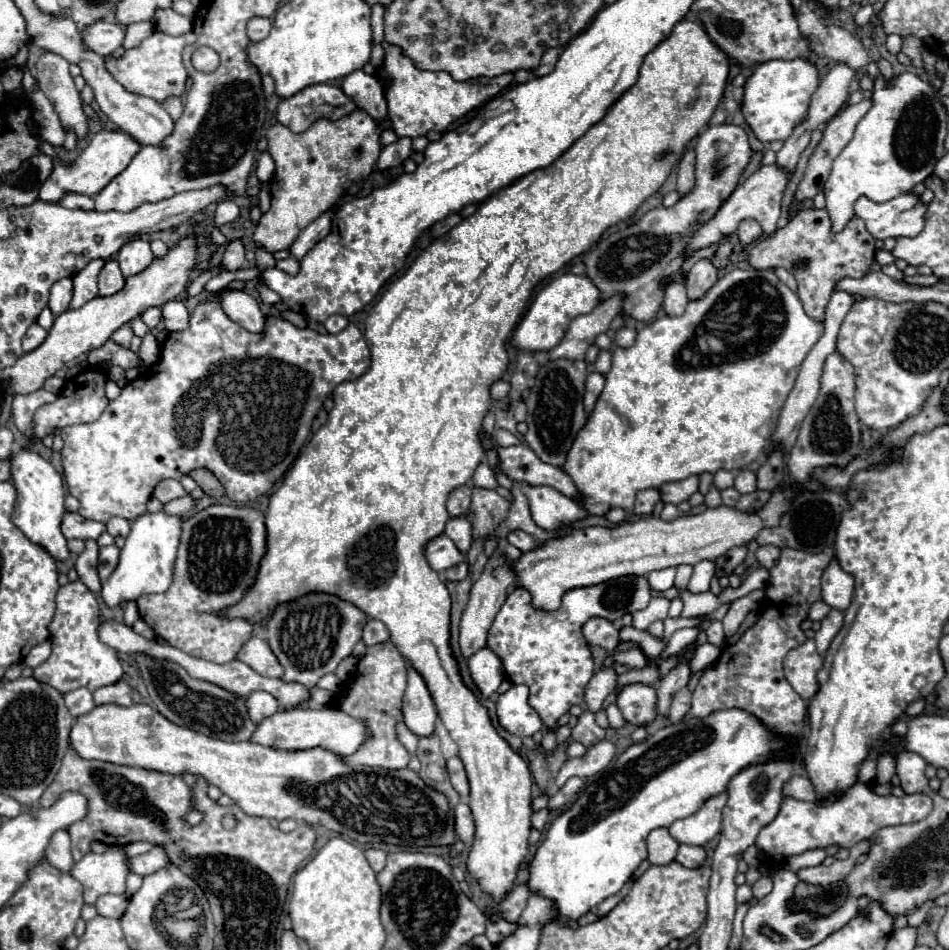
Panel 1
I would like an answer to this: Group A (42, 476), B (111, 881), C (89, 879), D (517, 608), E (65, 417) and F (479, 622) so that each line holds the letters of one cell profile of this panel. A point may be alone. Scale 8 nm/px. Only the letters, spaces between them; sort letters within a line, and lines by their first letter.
A
B C
D
E
F

